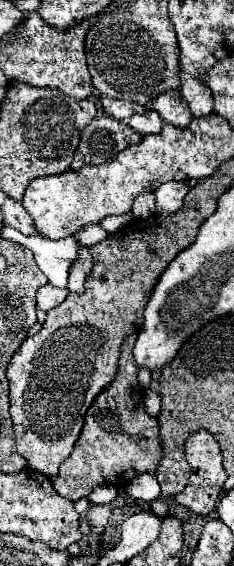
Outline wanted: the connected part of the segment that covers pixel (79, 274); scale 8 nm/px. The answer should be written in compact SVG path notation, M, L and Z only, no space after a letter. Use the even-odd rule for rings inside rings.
M82 246L78 250L78 258L74 262L74 266L70 266L70 280L68 280L68 290L70 292L82 292L82 284L86 280L86 274L90 272L92 266L92 258L86 246Z

